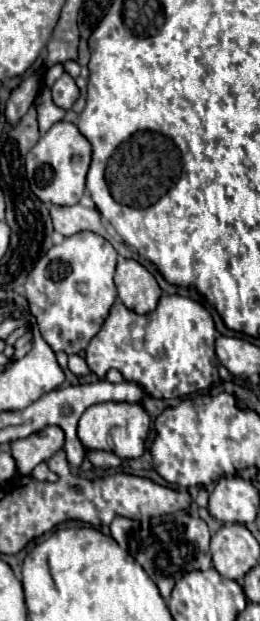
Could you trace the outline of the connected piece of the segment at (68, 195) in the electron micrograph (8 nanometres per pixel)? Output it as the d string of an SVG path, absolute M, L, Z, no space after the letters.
M55 123L27 155L27 181L31 191L51 205L77 205L85 193L85 175L91 165L91 143L79 133L73 123Z

